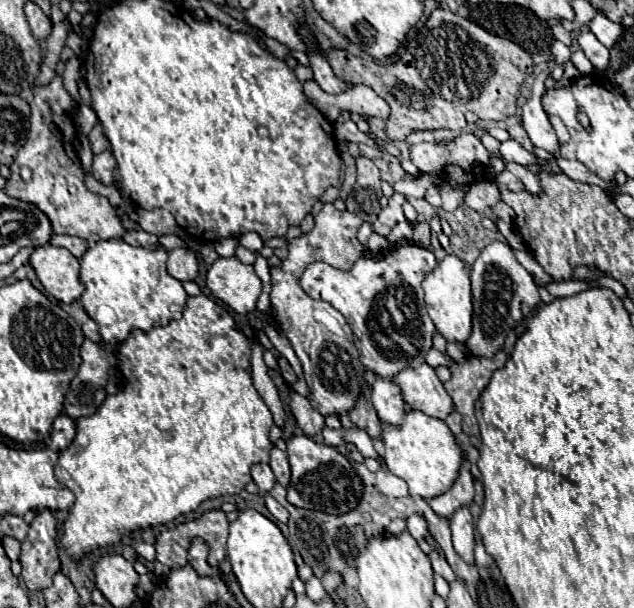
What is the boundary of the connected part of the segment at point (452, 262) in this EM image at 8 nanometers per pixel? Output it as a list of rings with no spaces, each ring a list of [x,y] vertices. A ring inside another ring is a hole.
[[[445,256],[437,264],[433,272],[429,272],[423,280],[423,290],[425,290],[425,302],[427,302],[427,312],[435,324],[435,330],[445,338],[453,342],[467,342],[471,334],[471,282],[469,282],[469,272],[465,264],[455,258],[455,256]]]

